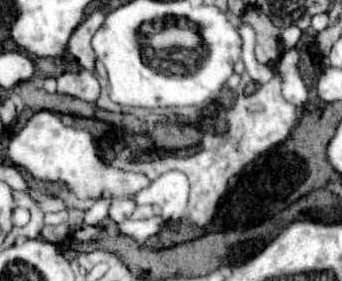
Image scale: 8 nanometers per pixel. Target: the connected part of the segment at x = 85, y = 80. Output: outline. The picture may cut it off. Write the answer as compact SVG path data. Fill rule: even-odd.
M89 70L65 72L57 78L57 92L81 98L85 102L95 102L99 96L99 82Z

